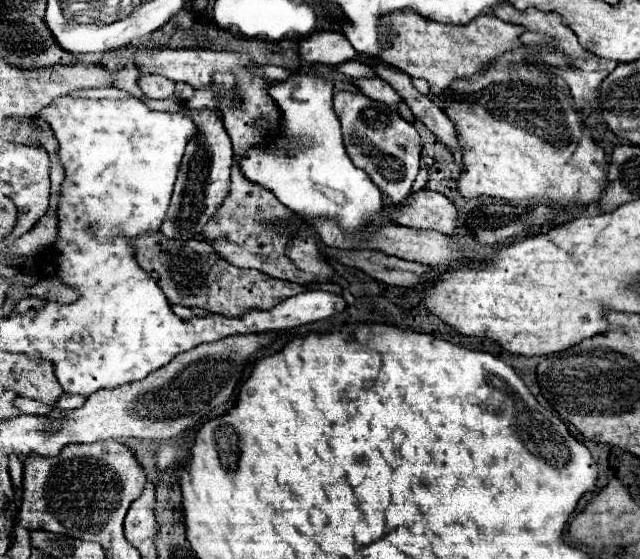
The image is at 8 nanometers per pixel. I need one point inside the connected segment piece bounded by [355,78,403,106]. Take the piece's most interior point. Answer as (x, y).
(378, 89)

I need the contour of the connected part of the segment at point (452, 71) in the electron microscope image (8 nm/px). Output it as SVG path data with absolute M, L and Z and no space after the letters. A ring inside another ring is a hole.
M397 12L391 16L391 24L395 24L393 48L385 50L379 58L413 78L427 80L435 96L441 96L453 80L483 72L485 68L491 68L505 52L519 50L523 46L521 34L525 32L525 28L507 24L495 16L477 16L471 24L455 28L453 24L423 20L413 12Z

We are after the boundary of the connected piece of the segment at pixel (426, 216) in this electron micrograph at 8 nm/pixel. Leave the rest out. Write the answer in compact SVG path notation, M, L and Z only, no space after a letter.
M421 190L421 192L415 192L411 198L409 198L409 204L401 206L401 208L387 208L387 214L401 226L409 226L409 228L423 228L423 230L437 230L437 232L443 232L443 234L457 234L457 220L459 220L459 214L457 214L457 206L443 194L439 192L431 192L431 190Z

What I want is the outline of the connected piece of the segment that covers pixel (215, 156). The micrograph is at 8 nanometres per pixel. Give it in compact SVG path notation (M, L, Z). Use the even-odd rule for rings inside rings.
M203 108L199 112L191 112L191 118L195 122L197 134L189 140L185 148L185 156L177 174L175 190L171 196L171 206L167 212L167 220L161 226L161 232L165 236L177 238L177 240L189 240L201 234L207 220L213 216L215 208L223 202L229 188L229 170L233 164L233 150L231 140L223 128L221 118L209 110Z

